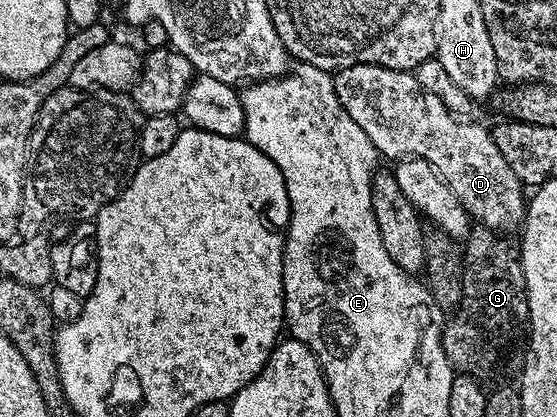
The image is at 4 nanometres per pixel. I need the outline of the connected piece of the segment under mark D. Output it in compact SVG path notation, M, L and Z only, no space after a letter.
M357 64L351 68L341 69L334 76L334 93L344 106L344 110L372 138L372 146L383 156L393 158L413 158L428 162L444 178L444 182L460 198L464 210L481 227L490 228L499 234L517 233L526 219L527 193L524 185L516 174L512 174L512 166L504 162L504 154L496 150L496 142L491 129L481 128L478 124L469 124L466 118L459 118L451 113L444 102L435 94L430 93L417 81L415 73L407 70L401 72L395 68L385 68L379 64Z

